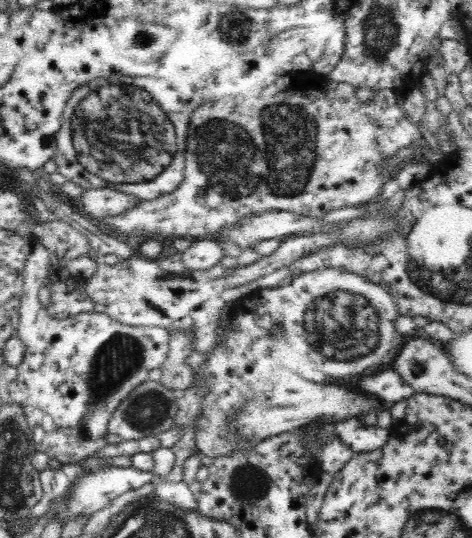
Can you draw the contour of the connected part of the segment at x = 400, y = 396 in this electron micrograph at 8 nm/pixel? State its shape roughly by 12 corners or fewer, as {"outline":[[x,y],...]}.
{"outline":[[394,368],[360,378],[352,388],[387,404],[415,390]]}

